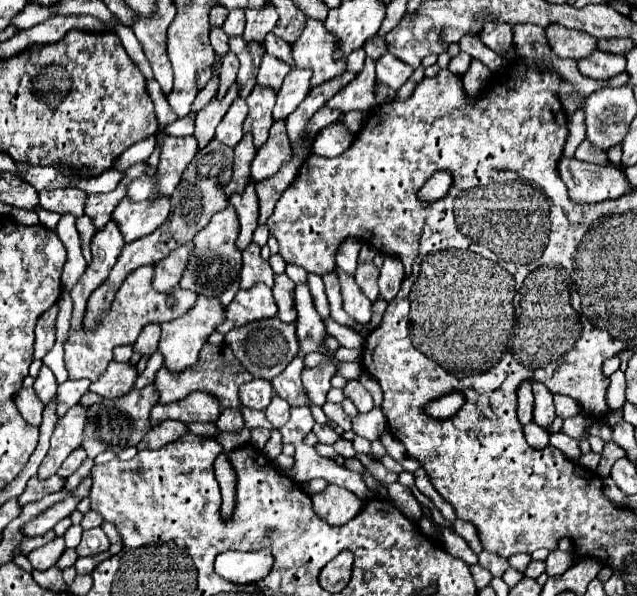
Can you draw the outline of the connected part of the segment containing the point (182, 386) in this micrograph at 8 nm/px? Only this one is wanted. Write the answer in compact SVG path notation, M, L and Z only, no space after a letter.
M205 344L201 348L201 356L199 356L199 362L195 366L191 366L189 370L181 372L181 374L175 374L175 372L165 372L165 368L161 368L155 376L155 390L159 392L159 402L161 404L171 404L171 402L177 402L177 400L183 400L187 394L191 392L207 392L211 396L215 396L217 400L223 402L223 410L225 408L233 408L237 410L239 408L239 396L237 396L237 390L241 384L253 380L253 376L249 372L245 372L245 368L241 368L241 362L233 356L233 352L229 352L229 346L227 344Z

